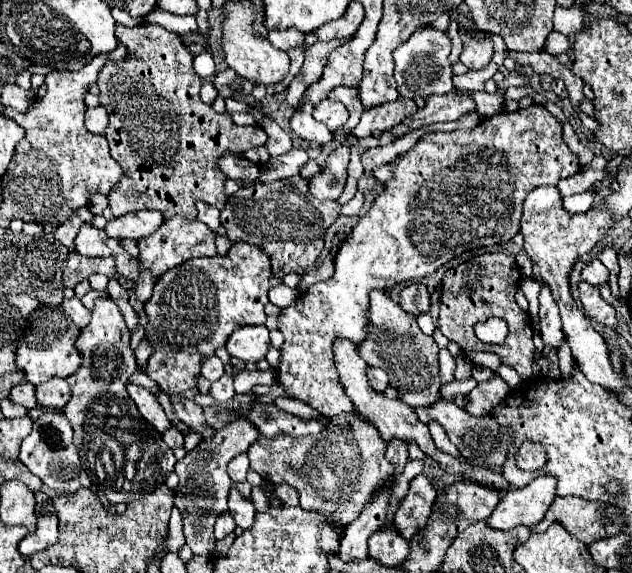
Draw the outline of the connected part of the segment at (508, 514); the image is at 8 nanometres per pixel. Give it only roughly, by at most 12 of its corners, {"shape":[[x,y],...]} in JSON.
{"shape":[[554,477],[502,495],[486,525],[538,525],[554,501]]}

